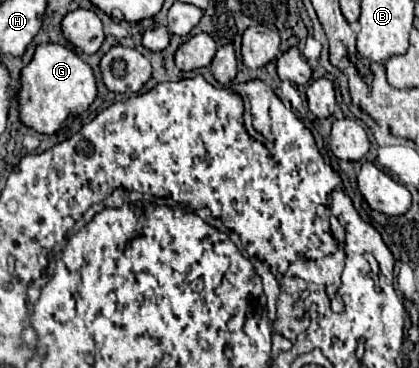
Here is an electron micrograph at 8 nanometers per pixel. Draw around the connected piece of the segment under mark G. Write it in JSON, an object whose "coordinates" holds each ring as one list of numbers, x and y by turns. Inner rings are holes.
{"coordinates":[[39,44,35,48,31,62,21,70,21,88,17,92,19,120,39,134,55,134,69,116,79,116,81,112,85,112,89,104,95,100,95,96,97,96,97,84,89,64,85,64,69,46]]}

